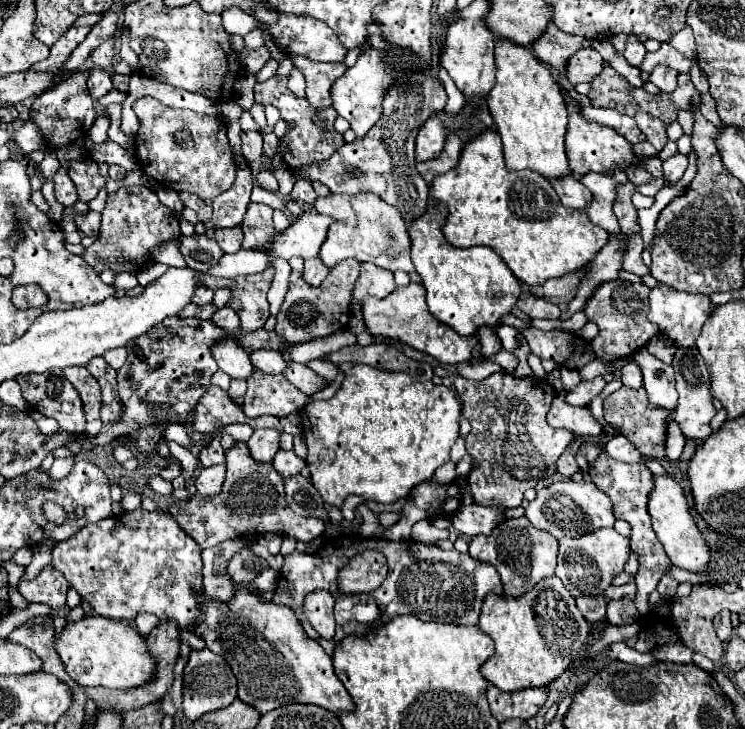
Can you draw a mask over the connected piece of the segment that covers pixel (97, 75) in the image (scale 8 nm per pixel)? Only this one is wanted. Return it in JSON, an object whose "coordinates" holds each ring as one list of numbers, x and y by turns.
{"coordinates":[[93,68,91,70,91,76,89,76,89,82,87,82,87,88,89,88,89,94,99,100,101,96,105,96,107,92,113,90,113,84,111,84,111,74,107,70,101,70,101,68]]}

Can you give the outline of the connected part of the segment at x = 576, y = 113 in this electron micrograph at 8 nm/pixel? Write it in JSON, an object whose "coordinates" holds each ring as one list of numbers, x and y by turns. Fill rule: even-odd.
{"coordinates":[[561,90,563,98,567,102,567,110,569,110,569,128,567,128,567,152,569,152,569,160,573,164,573,174,587,174,587,172,603,172,609,170,611,166,619,164,621,170,625,170,627,166,643,166,647,168,655,178,663,178,663,166,659,158,647,158,647,162,643,162,641,158,637,158,631,150,631,144,617,134,613,128,603,126,599,122,587,120,581,114,581,106,577,104,577,100,573,100,571,96,567,96,567,90]]}

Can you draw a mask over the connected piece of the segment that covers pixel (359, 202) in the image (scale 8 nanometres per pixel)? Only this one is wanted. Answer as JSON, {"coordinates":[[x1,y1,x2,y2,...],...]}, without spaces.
{"coordinates":[[329,194,327,198,317,198,315,210,321,214,329,214,335,222,329,226,329,236,321,246,319,258,327,268,333,268,345,258,369,260,371,264,385,270,403,270,413,272,411,262,411,238,405,222,401,220,395,208,389,208,377,196,345,196,345,194]]}

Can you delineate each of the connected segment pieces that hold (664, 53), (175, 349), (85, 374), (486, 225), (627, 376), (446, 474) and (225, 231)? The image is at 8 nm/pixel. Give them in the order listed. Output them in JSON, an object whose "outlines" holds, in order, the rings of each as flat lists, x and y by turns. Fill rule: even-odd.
{"outlines":[[[661,44,661,48,657,52,647,52,647,56,639,68,643,72,651,72,657,64,665,64,677,72,689,72,689,68,695,64,695,60,685,58,681,52,677,52,669,44]],[[169,318,161,324,161,328,153,328,145,336,137,336,127,344,127,362,117,370,119,394,123,394,123,420,115,426,103,428,103,432,95,438,95,444,103,446,111,442,119,434,133,434,141,424,147,422,183,422,187,412,195,408,199,398,211,386,211,376,217,372,215,358,211,354,211,346,219,340,233,338,245,352,255,350,283,350,287,346,285,338,275,330,259,328,255,332,241,330,241,336,231,334,229,330,215,326,211,320,181,320]],[[65,368,63,374,69,378,69,382,75,386,83,400,83,410,87,418,87,428,85,432,93,438,101,432,101,418,99,418,99,408,101,408,101,388,97,380,89,374,89,370,83,368]],[[491,130,465,144,465,152,461,154,461,168,453,168,453,172,447,172,445,176,435,176,431,184,431,198,435,204,443,204,447,208,443,236,449,244,457,248,479,244,493,248,505,260,511,272,529,286,541,286,549,278,583,268,609,242,609,234,593,224,585,212,573,212,557,200,557,192,549,180,529,170,507,172,503,162,501,136]],[[629,360,629,362,621,368,621,382,623,382,623,386,633,388,633,390,637,390,637,388,641,388,641,386,643,386,641,370,637,368,637,364,635,364,635,362,631,362,631,360]],[[447,462,443,468,439,468,437,470,437,474,433,476,437,482,453,482,453,478,455,478,455,464,451,464,451,462]],[[239,226,235,228,217,228,215,230,215,240,221,246,223,252,237,252,243,242,243,232]]]}

